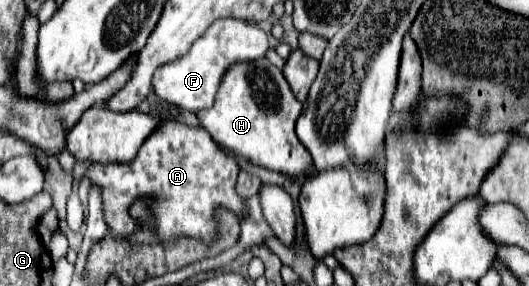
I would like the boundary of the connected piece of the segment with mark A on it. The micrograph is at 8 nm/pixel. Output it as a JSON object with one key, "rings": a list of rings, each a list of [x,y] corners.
{"rings":[[[165,120],[157,126],[157,130],[145,140],[141,146],[139,154],[127,162],[127,164],[91,164],[85,172],[85,176],[91,180],[91,184],[101,188],[101,198],[103,198],[103,214],[105,214],[105,224],[109,232],[115,236],[131,236],[137,230],[141,230],[141,222],[129,218],[127,204],[133,204],[137,198],[151,198],[153,202],[149,204],[149,214],[153,216],[153,228],[159,238],[159,242],[171,242],[181,236],[191,236],[199,239],[205,244],[213,244],[217,238],[217,222],[215,214],[219,208],[225,208],[233,212],[235,216],[247,214],[245,200],[239,198],[235,184],[237,184],[237,174],[239,174],[239,164],[235,156],[225,154],[203,128],[191,128],[175,120]]]}

